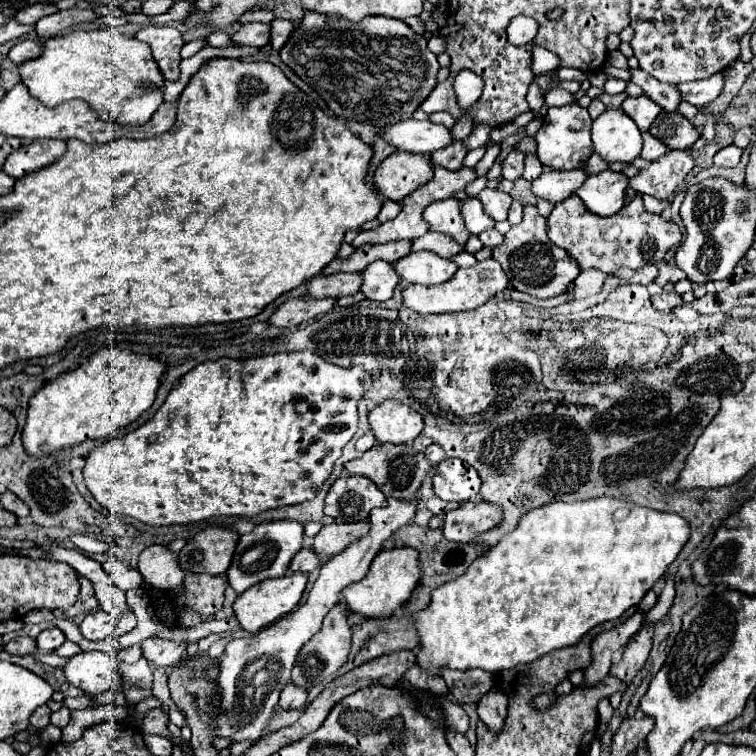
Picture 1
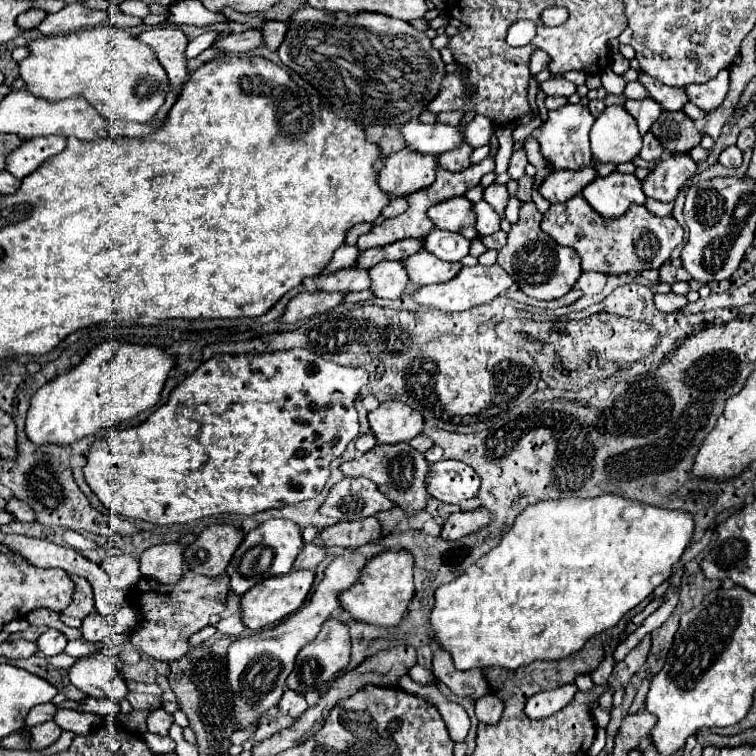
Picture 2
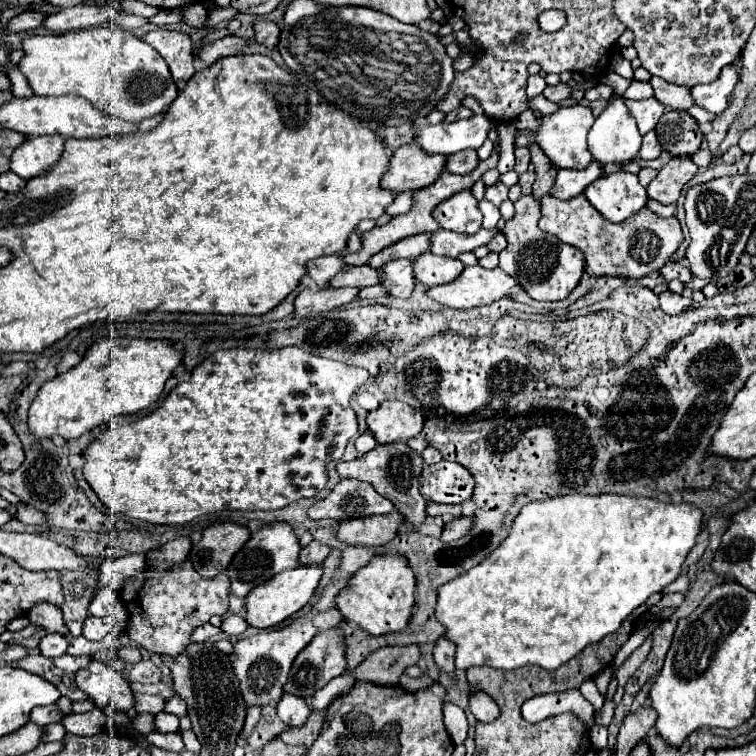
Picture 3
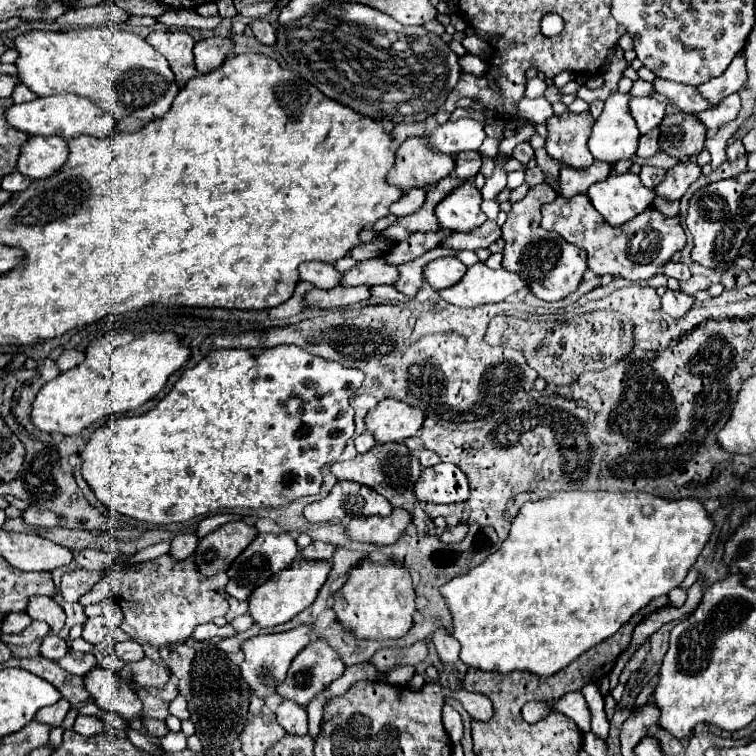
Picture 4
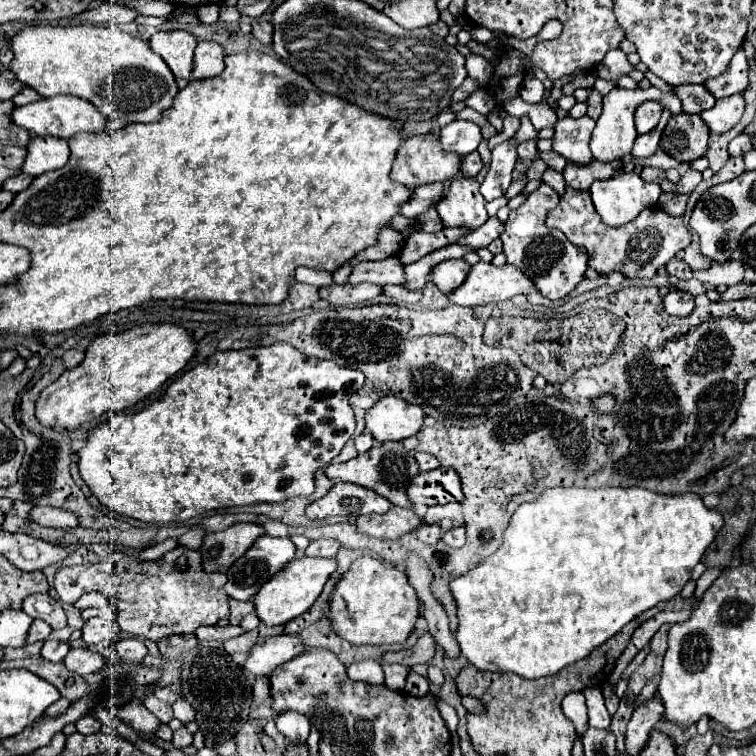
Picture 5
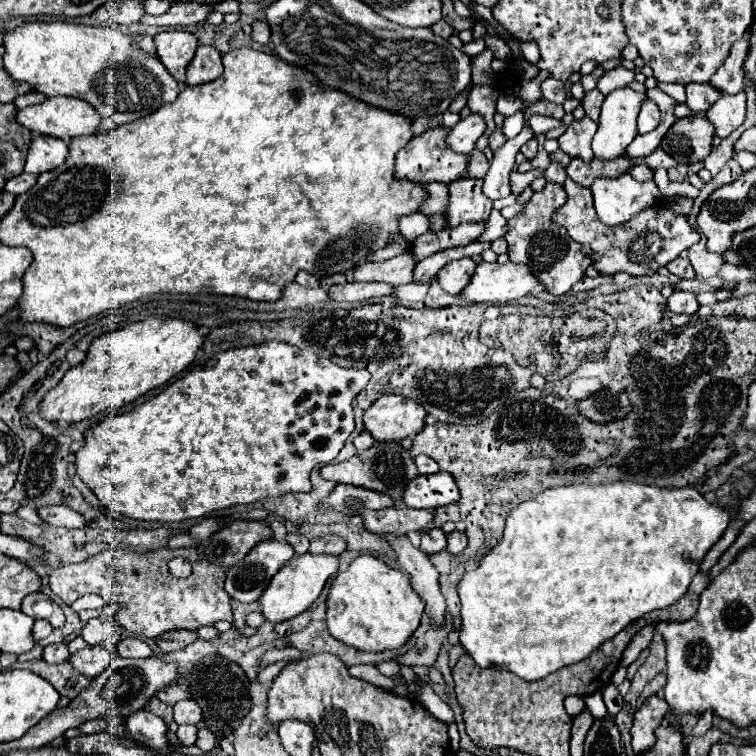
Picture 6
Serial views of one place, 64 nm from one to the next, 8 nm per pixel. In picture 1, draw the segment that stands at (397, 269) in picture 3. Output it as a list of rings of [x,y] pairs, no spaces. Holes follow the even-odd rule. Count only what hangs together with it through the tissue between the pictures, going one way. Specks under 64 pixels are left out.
[[[378,260],[374,264],[368,264],[360,272],[360,276],[362,276],[360,292],[372,302],[384,302],[384,300],[392,298],[394,288],[400,282],[394,268],[388,262],[382,262],[382,260]]]

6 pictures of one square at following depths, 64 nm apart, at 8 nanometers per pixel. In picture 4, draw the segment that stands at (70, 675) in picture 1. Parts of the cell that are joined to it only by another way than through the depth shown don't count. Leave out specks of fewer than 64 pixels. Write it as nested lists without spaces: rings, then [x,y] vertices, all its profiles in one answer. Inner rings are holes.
[[[96,666],[82,680],[84,688],[100,708],[110,710],[124,720],[132,720],[134,716],[142,718],[142,702],[128,684],[122,684],[122,680],[118,680],[116,672],[104,666]]]

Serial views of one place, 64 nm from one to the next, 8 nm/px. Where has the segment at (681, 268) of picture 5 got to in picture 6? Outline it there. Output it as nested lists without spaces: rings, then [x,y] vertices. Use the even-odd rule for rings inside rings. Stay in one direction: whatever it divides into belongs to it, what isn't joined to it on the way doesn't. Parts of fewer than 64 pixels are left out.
[[[674,258],[670,264],[666,264],[670,274],[676,274],[678,278],[694,278],[694,270],[686,258]]]

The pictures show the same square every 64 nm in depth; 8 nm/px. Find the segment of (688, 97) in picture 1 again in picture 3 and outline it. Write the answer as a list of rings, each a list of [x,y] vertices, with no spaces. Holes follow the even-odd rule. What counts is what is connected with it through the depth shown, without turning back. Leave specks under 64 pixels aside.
[[[730,64],[730,68],[722,68],[718,80],[694,86],[690,88],[690,94],[696,106],[712,114],[718,114],[728,106],[728,96],[734,90],[736,82],[738,82],[738,64]]]

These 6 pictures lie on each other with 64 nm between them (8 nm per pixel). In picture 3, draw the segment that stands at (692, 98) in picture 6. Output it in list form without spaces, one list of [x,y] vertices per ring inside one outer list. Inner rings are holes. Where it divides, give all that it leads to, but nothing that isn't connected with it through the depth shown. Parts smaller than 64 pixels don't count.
[[[652,76],[648,82],[654,90],[654,98],[658,98],[666,108],[670,108],[670,110],[688,110],[690,106],[694,106],[694,100],[692,100],[688,88],[668,84],[666,80],[662,80],[658,76]]]

